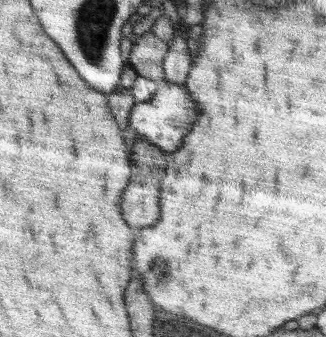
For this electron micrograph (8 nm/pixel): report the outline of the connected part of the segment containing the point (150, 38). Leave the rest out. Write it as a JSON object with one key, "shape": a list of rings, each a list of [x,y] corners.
{"shape":[[[152,31],[134,39],[127,62],[138,76],[155,82],[164,82],[163,60],[169,43],[159,39]]]}

